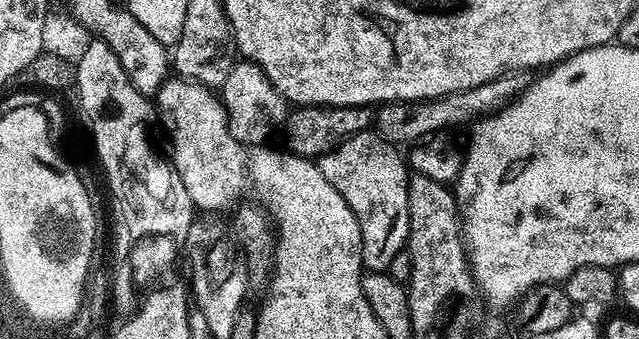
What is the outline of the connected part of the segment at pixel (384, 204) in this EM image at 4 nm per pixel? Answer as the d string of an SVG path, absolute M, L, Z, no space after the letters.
M366 131L337 142L319 158L323 179L343 195L359 223L361 263L369 271L388 270L391 259L403 252L409 240L407 187L410 170L403 153L397 149L400 148L386 141L380 133Z

